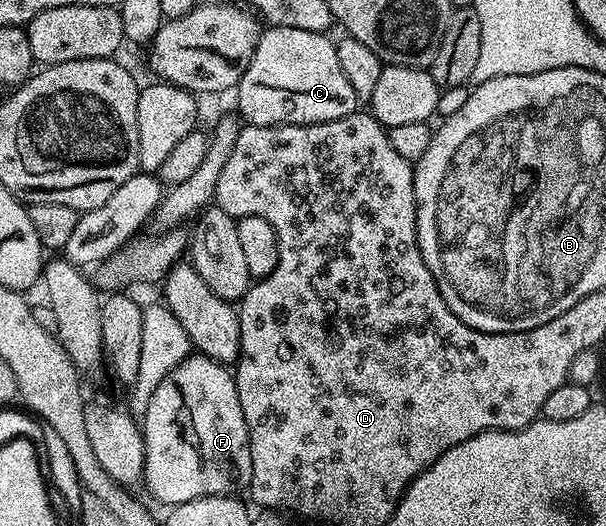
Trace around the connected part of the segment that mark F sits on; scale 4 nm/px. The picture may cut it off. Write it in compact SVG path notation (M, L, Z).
M192 354L186 356L184 360L178 361L175 367L168 371L167 376L153 390L149 398L149 406L141 418L143 430L143 441L145 442L145 466L143 467L143 480L147 488L166 506L184 504L190 500L195 500L198 496L229 496L239 494L239 491L250 489L251 475L253 474L253 462L251 461L251 443L249 434L245 426L245 414L241 414L241 398L237 398L237 386L232 369L225 364L219 364L213 358L202 354Z

